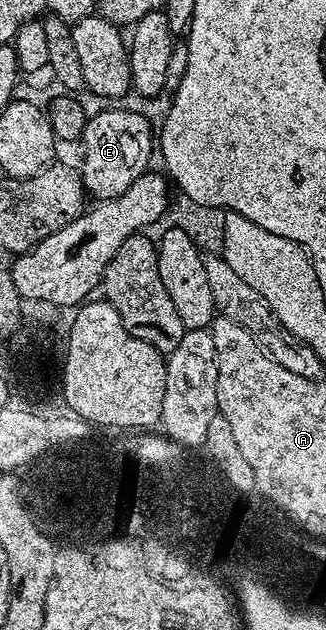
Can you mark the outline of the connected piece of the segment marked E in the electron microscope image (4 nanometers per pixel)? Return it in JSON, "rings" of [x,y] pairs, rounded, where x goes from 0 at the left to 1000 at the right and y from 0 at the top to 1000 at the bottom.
{"rings":[[[344,170],[307,179],[282,178],[267,187],[267,200],[248,213],[255,230],[255,268],[248,286],[258,302],[304,319],[334,319],[365,313],[414,289],[436,275],[454,273],[469,249],[466,194],[429,179]]]}

